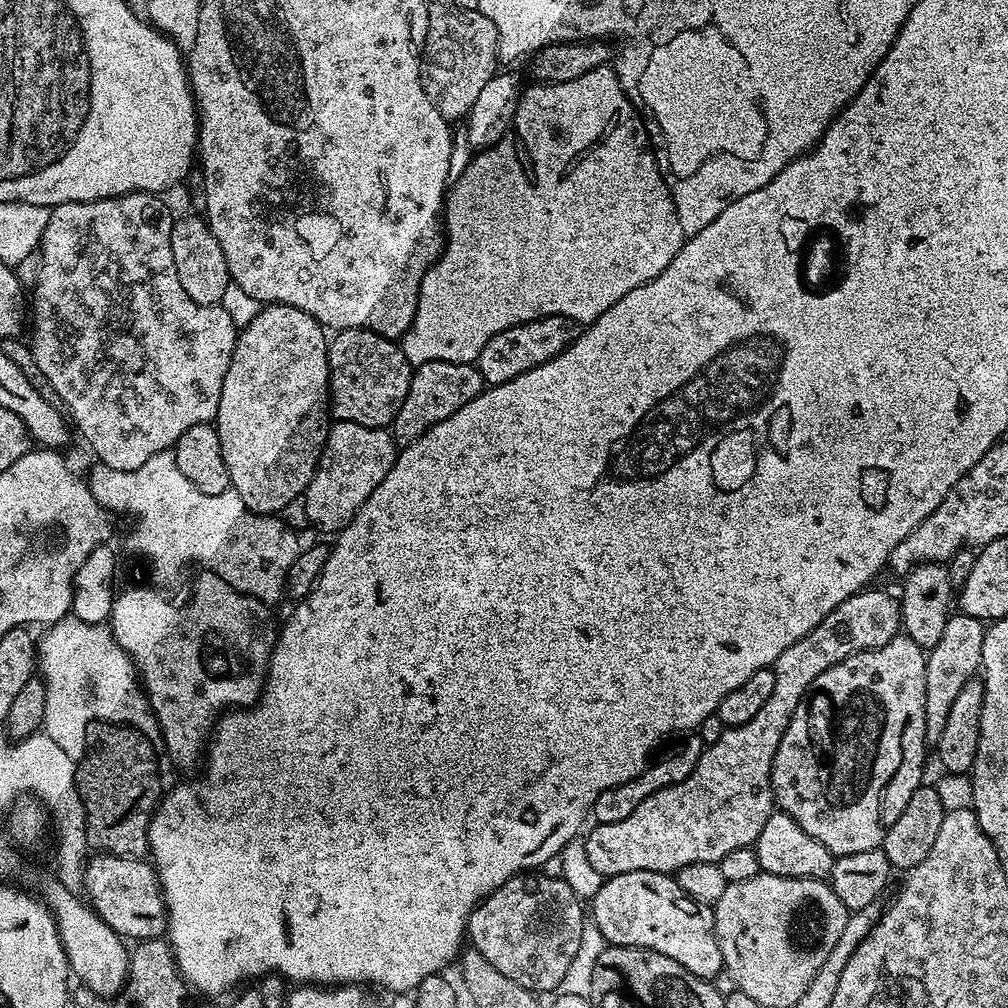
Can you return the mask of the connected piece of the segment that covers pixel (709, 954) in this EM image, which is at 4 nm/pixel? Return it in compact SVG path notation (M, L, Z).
M634 870L607 877L590 900L590 920L597 924L609 945L658 950L658 954L674 958L678 966L686 966L686 970L695 976L715 978L723 969L724 959L716 941L713 909L690 898L690 894L678 886L675 875Z

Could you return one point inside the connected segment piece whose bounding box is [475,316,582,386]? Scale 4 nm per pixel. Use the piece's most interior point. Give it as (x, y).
(524, 347)

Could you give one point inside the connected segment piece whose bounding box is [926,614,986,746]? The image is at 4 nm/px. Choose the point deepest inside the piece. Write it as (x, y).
(956, 660)

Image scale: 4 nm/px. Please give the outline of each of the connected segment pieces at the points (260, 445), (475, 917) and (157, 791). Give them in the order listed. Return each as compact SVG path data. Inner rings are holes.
M270 304L261 307L260 313L250 322L250 326L239 329L234 354L230 358L230 370L226 370L226 379L222 382L222 398L218 398L218 414L214 421L214 427L218 434L218 442L222 442L222 458L226 462L228 482L231 491L237 492L246 502L250 511L263 516L275 516L283 513L290 502L301 499L312 475L316 469L316 463L320 460L320 451L328 437L330 427L330 397L328 395L328 341L326 329L313 316L306 314L306 310L298 310L298 306L286 306L285 304Z
M529 870L512 876L498 890L489 894L468 919L467 939L499 973L526 990L539 994L554 990L564 978L581 945L586 908L574 890L559 875L543 876L543 871Z
M107 722L95 725L90 740L90 751L76 766L78 794L86 810L88 847L97 853L110 856L143 857L148 852L148 827L152 821L152 813L162 795L160 772L156 769L156 752L152 749L153 741L131 726Z

